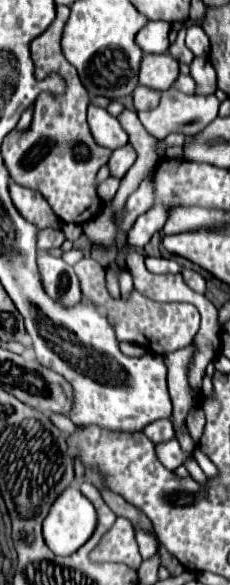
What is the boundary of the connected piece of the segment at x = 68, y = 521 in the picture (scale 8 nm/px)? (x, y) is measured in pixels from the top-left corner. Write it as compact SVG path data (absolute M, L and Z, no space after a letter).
M70 484L52 504L44 518L44 540L58 556L76 552L94 532L96 510L90 500Z

